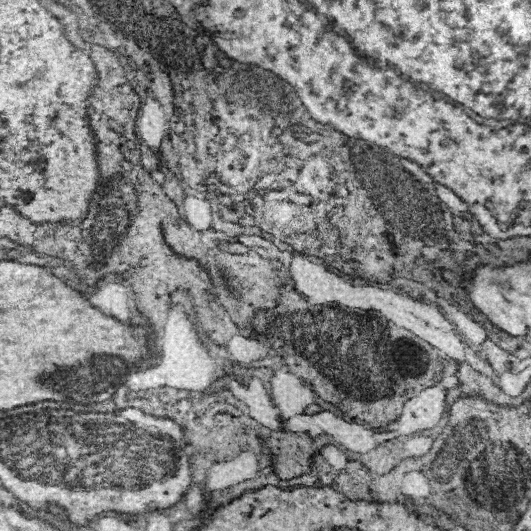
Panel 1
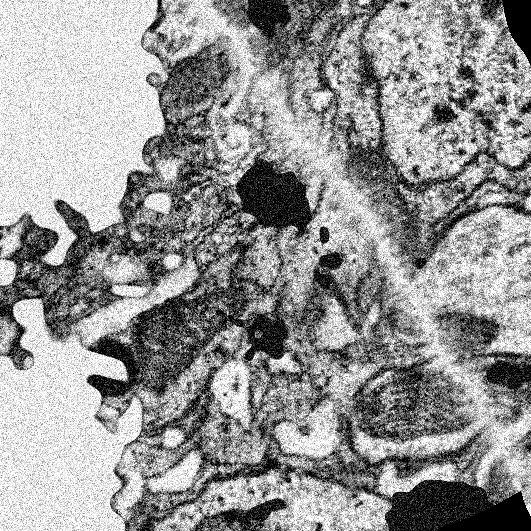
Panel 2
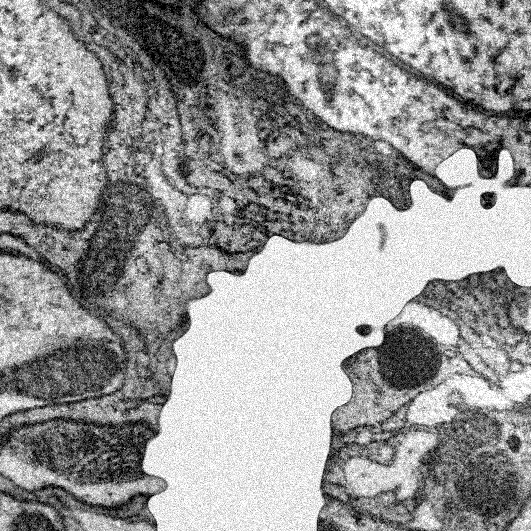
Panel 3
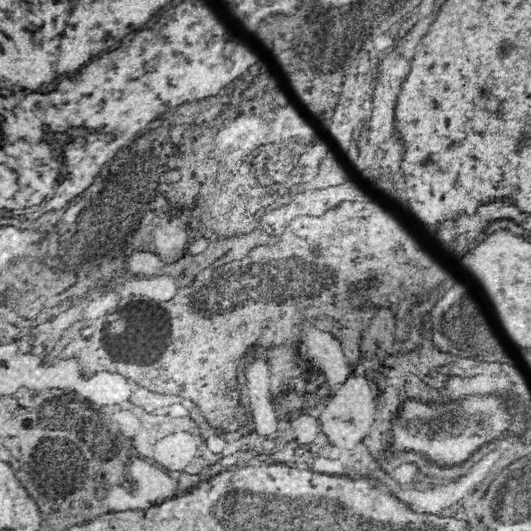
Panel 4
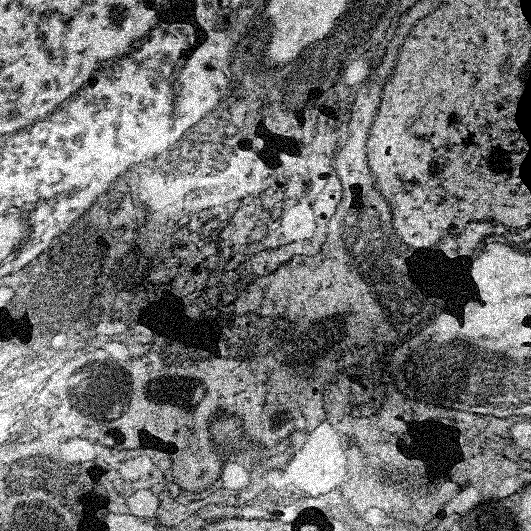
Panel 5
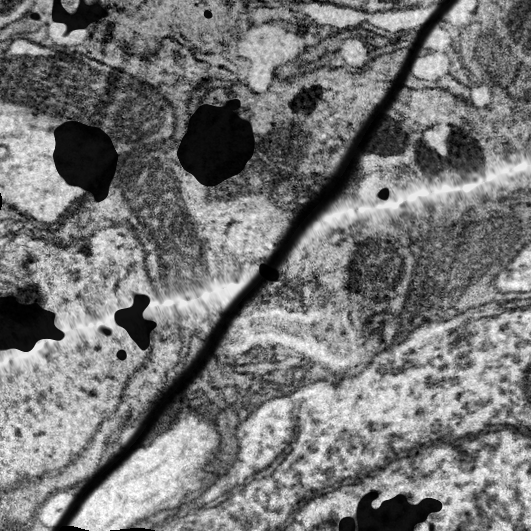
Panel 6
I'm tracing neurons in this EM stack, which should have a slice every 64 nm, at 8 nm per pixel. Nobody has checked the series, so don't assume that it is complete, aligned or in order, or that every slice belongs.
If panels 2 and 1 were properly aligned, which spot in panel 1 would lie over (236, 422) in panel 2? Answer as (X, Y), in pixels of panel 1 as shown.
(293, 436)

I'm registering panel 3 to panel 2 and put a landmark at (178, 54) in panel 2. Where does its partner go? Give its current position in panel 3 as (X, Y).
(276, 64)

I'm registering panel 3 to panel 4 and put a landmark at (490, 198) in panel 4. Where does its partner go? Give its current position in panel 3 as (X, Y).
(18, 210)

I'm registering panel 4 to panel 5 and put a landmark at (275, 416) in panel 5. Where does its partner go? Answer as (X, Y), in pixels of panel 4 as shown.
(313, 362)

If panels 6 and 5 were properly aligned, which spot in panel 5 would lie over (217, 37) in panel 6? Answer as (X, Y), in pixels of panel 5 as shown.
(378, 464)

